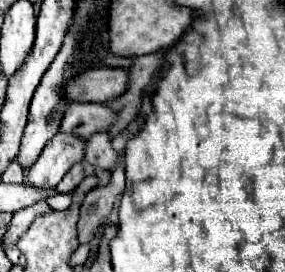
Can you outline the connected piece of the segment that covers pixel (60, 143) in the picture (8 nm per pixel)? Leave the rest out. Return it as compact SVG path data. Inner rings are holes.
M57 133L43 149L35 165L25 175L25 185L39 189L53 189L63 175L79 161L83 161L85 141L73 135Z

